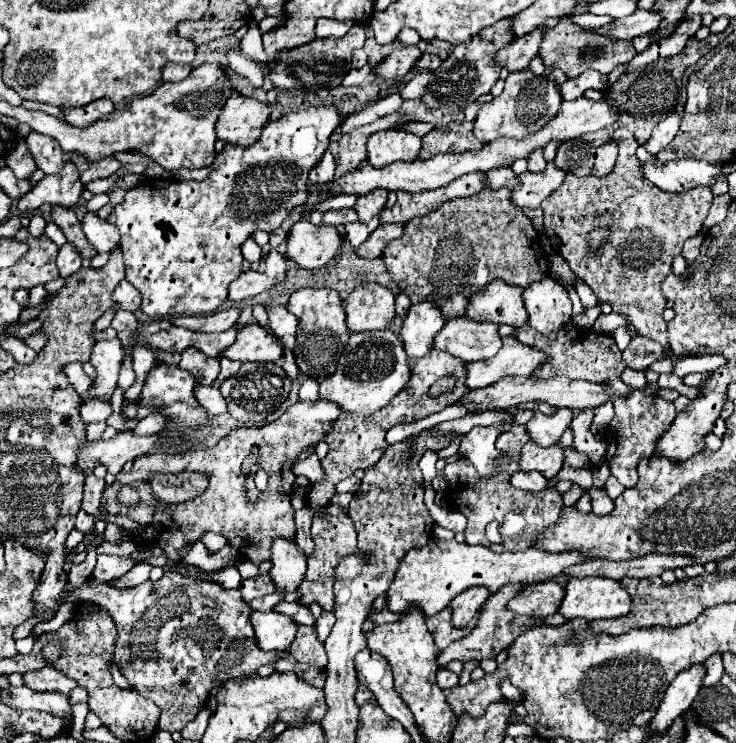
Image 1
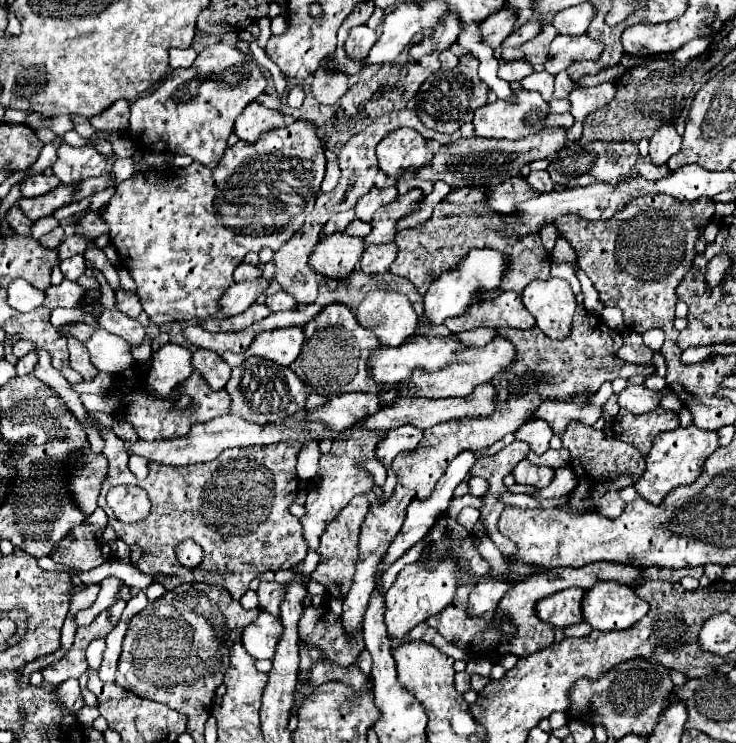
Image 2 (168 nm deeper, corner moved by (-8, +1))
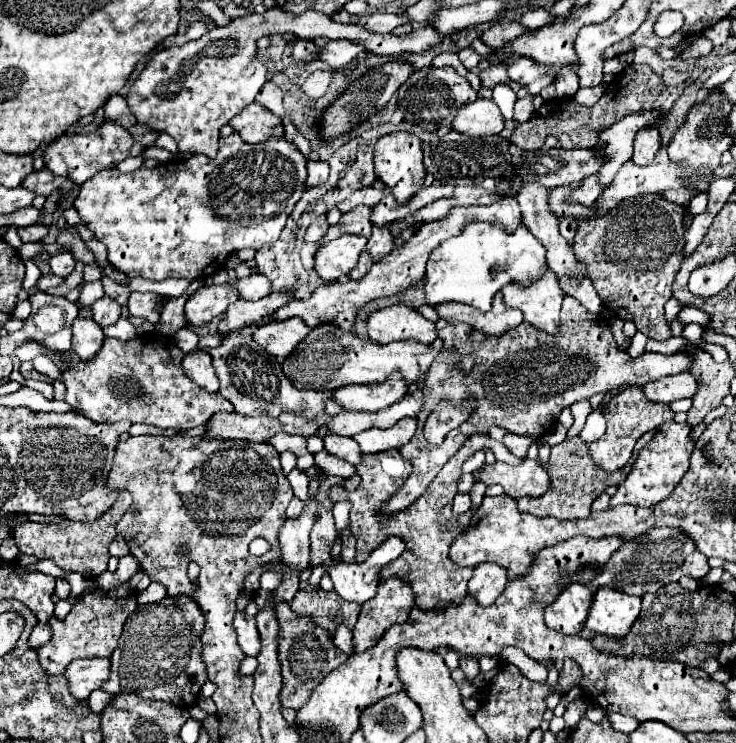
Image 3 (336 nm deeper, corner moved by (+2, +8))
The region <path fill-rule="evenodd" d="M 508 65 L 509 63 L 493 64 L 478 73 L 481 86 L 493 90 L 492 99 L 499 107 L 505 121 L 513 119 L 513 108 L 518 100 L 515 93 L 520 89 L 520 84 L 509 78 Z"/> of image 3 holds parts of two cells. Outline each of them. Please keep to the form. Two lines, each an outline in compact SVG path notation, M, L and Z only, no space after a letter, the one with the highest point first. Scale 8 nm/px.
M498 63L493 64L478 73L481 86L485 88L495 88L497 85L507 85L511 87L513 92L517 93L520 89L520 84L518 82L512 81L508 76L508 65L509 63Z
M497 85L495 88L492 88L492 90L492 99L499 107L502 118L505 121L513 119L513 108L515 102L518 100L515 92L513 92L511 87L507 85Z

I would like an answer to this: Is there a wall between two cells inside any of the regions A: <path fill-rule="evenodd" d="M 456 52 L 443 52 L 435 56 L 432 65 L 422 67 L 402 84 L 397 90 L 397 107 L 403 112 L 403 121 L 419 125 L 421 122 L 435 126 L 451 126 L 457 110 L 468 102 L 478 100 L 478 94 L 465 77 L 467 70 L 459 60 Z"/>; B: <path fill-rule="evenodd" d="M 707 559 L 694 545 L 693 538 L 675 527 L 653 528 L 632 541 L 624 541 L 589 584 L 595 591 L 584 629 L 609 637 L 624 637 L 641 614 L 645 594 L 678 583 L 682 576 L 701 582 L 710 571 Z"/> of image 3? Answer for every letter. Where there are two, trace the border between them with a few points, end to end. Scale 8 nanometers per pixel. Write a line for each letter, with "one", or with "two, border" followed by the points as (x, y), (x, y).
A: two, border (432, 65), (437, 67), (449, 65), (464, 77)
B: two, border (595, 590), (602, 586), (607, 586), (641, 597)

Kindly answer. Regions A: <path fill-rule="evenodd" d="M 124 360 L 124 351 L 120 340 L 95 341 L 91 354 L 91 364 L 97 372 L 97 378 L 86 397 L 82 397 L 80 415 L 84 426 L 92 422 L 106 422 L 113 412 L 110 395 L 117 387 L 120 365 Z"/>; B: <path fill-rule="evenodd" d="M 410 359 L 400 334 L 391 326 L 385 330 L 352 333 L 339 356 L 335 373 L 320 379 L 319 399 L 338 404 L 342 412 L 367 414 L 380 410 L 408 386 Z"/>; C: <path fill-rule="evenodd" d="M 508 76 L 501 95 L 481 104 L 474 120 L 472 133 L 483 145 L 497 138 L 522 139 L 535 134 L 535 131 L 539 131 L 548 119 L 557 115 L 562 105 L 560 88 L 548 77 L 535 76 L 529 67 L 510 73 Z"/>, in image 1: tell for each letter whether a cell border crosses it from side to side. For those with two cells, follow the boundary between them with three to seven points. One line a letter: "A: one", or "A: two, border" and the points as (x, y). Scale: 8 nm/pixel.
A: two, border (82, 402), (97, 399), (109, 403)
B: one
C: one

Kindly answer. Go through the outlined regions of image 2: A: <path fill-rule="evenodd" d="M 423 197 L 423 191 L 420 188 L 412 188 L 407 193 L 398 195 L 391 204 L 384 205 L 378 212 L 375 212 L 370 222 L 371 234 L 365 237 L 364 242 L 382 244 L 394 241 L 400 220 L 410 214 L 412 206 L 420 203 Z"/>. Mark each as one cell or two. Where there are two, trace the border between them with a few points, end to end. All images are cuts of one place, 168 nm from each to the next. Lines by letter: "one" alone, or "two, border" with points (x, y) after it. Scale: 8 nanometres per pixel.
A: one

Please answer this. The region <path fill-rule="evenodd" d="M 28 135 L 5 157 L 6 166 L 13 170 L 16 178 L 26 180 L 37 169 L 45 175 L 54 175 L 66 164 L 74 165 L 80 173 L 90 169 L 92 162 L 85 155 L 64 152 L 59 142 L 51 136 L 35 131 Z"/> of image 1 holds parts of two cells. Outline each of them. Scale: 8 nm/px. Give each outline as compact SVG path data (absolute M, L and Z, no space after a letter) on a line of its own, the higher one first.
M31 132L26 137L25 142L30 150L30 154L36 162L38 169L41 169L45 175L54 175L63 169L64 165L74 165L80 173L86 173L92 162L83 154L64 152L63 148L57 140L39 134L39 132Z
M25 139L19 141L17 146L5 157L5 164L13 170L16 178L27 179L27 177L37 170L36 162L30 154Z

